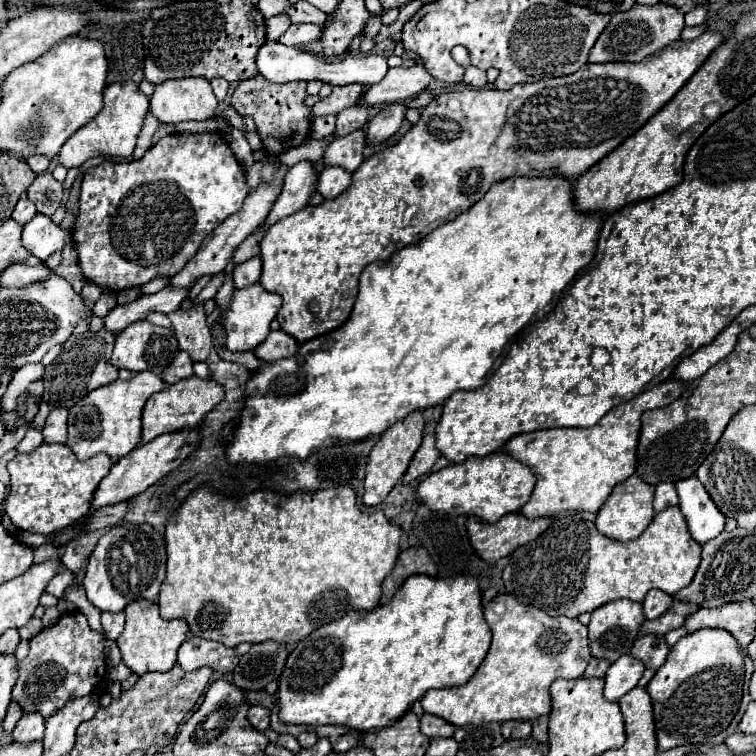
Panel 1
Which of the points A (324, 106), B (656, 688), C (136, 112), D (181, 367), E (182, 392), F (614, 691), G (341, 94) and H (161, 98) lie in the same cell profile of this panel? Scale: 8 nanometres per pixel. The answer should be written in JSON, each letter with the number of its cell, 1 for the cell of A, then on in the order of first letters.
{"A":1,"B":2,"C":3,"D":4,"E":5,"F":6,"G":1,"H":7}

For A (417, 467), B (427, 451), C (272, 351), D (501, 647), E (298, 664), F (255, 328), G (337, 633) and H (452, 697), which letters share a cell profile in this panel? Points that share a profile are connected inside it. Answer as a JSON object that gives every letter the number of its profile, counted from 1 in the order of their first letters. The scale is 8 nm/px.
{"A":1,"B":1,"C":2,"D":3,"E":4,"F":5,"G":4,"H":3}

